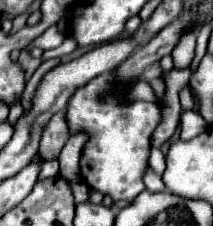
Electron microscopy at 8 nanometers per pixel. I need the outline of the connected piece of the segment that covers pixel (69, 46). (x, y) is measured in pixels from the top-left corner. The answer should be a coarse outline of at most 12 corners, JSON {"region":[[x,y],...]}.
{"region":[[68,35],[59,47],[44,51],[41,60],[61,58],[77,47]]}

